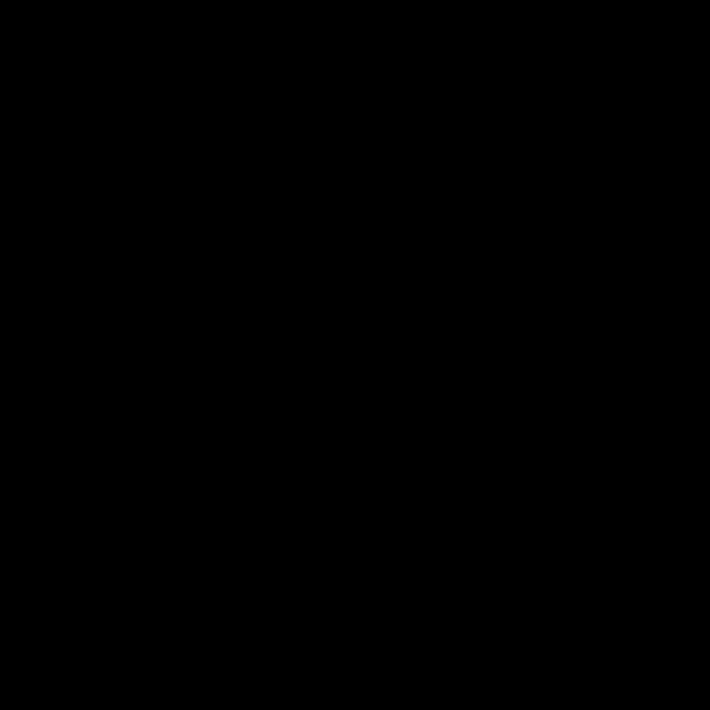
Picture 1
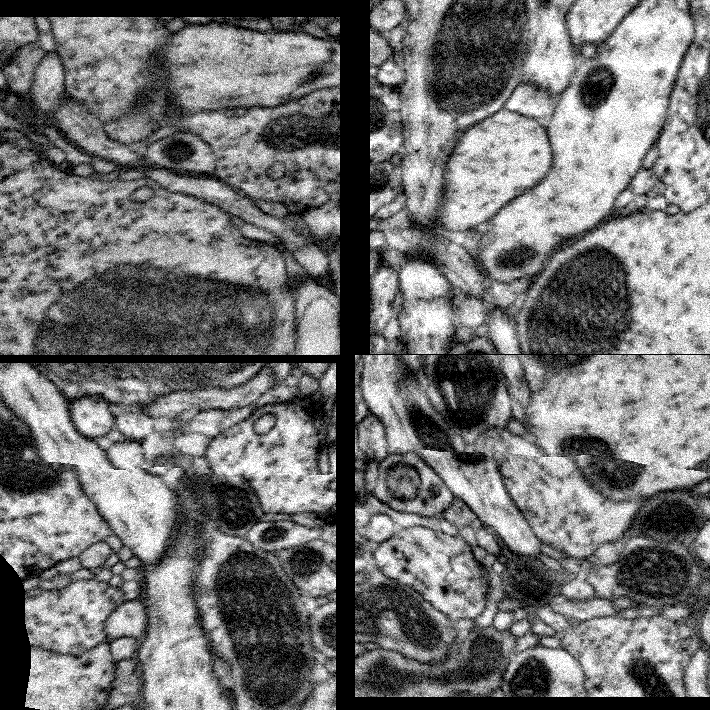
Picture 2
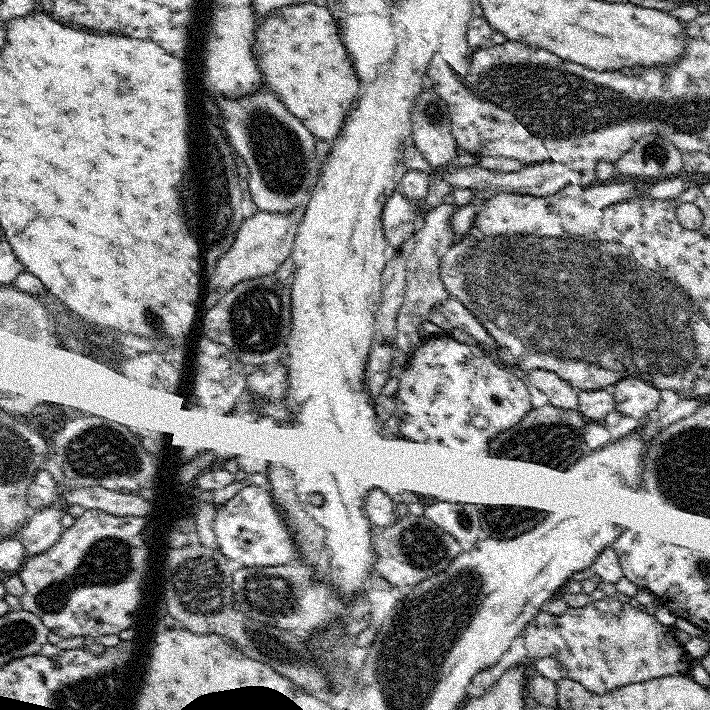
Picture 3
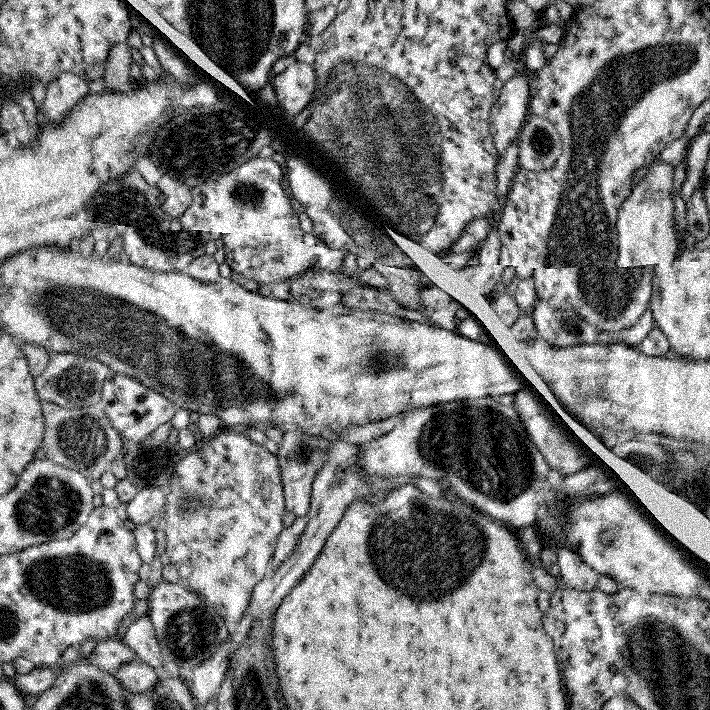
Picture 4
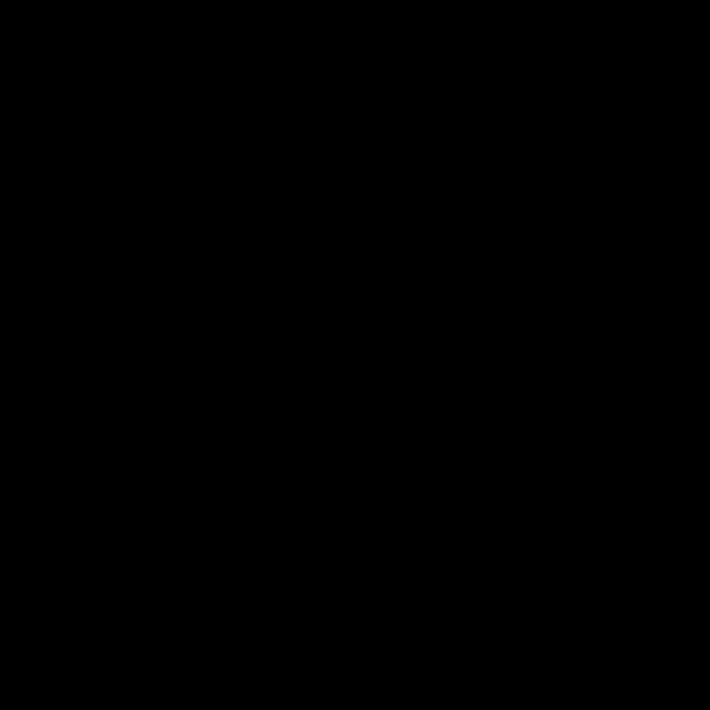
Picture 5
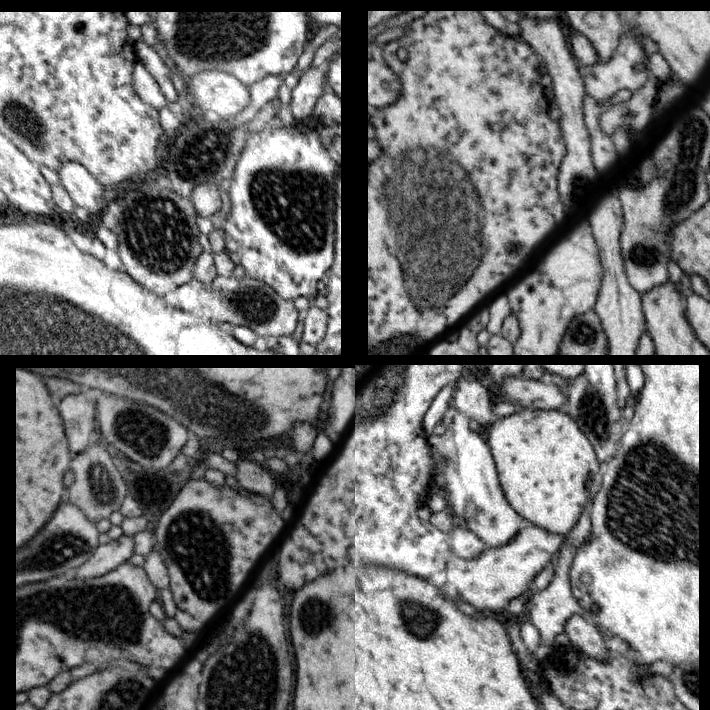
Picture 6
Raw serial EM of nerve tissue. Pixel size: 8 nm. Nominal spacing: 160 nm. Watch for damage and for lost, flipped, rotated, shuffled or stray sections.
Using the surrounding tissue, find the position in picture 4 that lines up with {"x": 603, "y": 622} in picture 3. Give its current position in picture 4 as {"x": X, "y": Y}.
{"x": 106, "y": 21}

